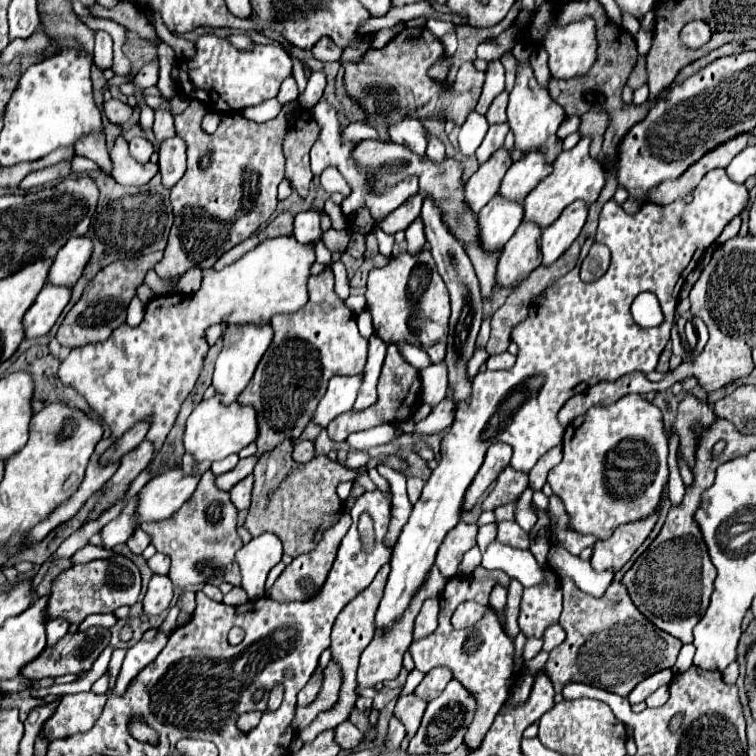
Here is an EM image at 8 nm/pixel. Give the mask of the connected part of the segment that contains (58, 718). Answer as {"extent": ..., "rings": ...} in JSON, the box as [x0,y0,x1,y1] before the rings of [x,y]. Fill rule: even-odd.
{"extent":[44,693,108,741],"rings":[[[76,693],[64,695],[54,715],[44,723],[44,735],[48,741],[64,739],[76,733],[90,731],[102,715],[104,705],[108,701],[108,693]]]}

